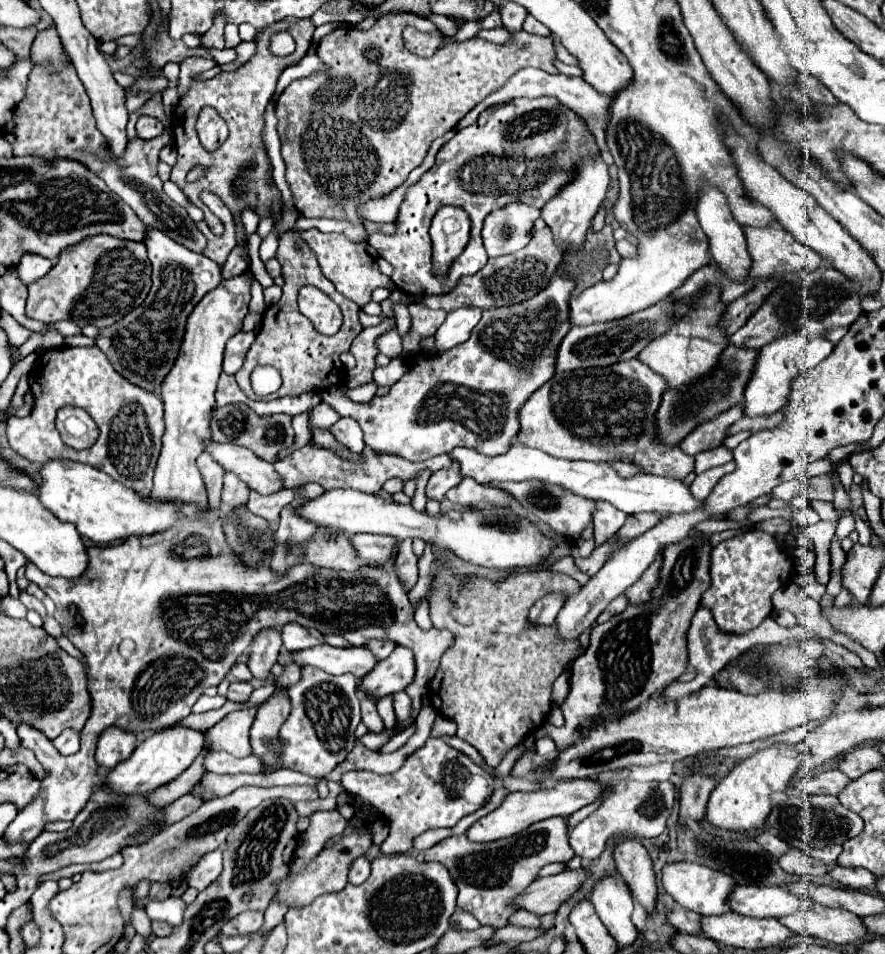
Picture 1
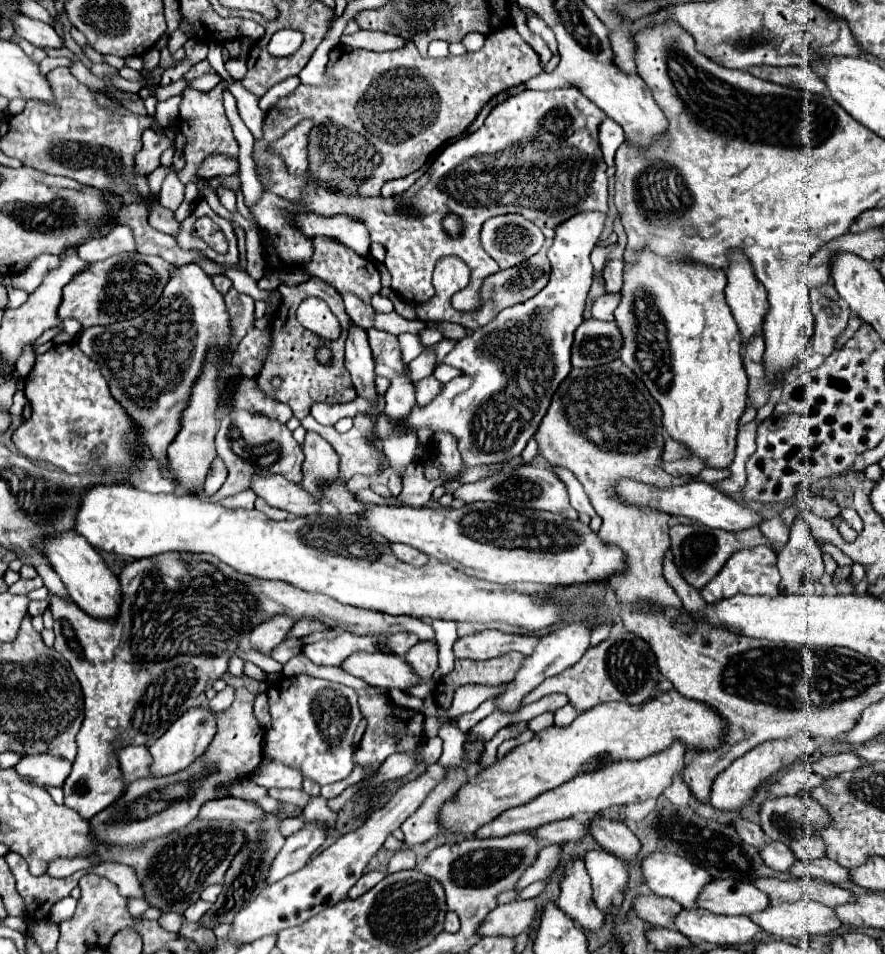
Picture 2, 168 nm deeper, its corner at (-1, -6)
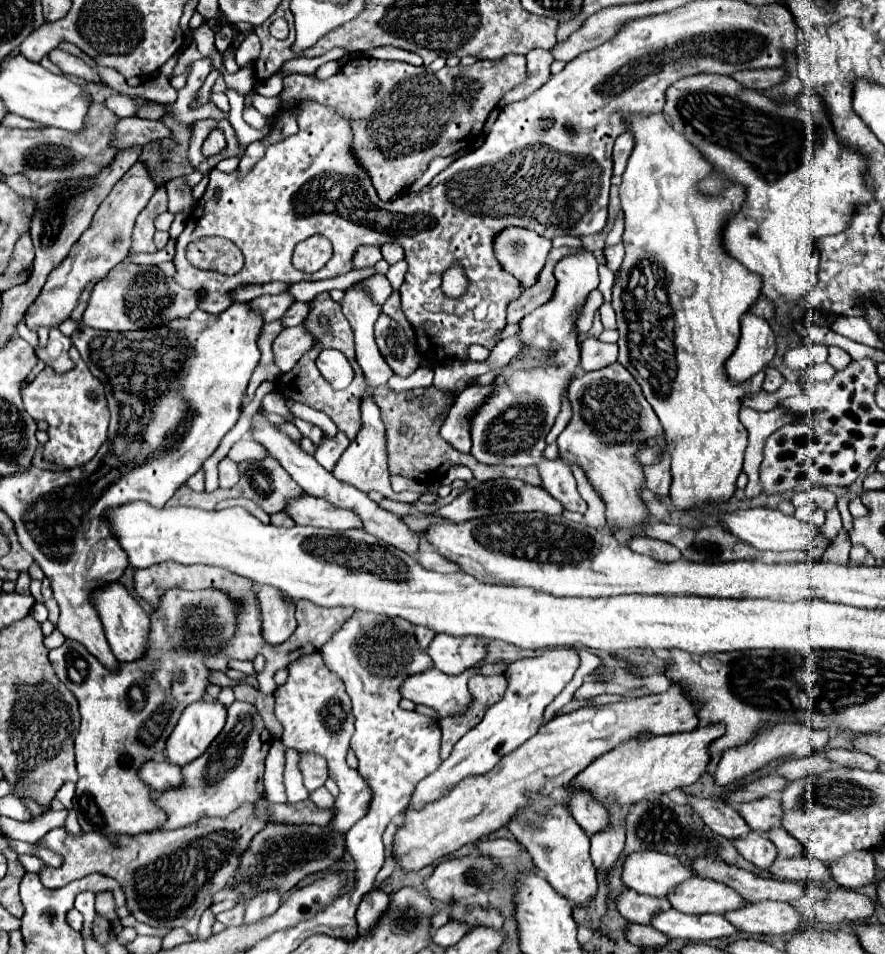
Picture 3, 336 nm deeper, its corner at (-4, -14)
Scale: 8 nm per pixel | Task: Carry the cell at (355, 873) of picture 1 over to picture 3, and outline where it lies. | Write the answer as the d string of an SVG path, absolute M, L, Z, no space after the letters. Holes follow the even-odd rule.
M374 888L370 890L362 902L360 908L356 910L356 920L358 920L358 930L364 932L368 928L372 928L376 924L376 920L380 918L380 914L386 910L390 902L390 896L382 890L382 888Z

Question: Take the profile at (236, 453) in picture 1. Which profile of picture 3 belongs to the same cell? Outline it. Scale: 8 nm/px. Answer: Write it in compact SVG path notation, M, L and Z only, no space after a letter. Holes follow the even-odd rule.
M302 494L300 498L288 498L284 512L296 522L306 526L322 526L332 530L346 530L346 528L360 528L360 518L354 512L342 510L326 502L324 498L312 498Z

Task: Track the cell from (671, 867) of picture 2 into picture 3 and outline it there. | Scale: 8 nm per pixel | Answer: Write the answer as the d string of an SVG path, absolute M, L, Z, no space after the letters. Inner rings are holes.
M634 852L626 858L622 880L628 888L638 894L648 894L656 898L666 898L674 886L690 880L694 870L680 862L676 856L668 856L662 852Z

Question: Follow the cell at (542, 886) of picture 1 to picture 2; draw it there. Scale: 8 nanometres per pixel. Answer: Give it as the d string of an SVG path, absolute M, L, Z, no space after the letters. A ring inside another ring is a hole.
M533 900L509 902L509 904L503 904L503 906L497 906L495 910L491 910L485 916L485 920L481 922L481 926L477 928L477 934L481 934L481 938L517 936L531 926L535 916L537 916L537 910L535 910Z

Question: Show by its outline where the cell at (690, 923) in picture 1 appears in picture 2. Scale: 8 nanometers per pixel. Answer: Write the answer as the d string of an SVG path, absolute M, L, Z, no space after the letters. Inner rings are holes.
M639 894L633 898L633 908L643 922L651 926L665 926L669 928L675 914L681 912L681 906L671 898L661 898L655 894Z

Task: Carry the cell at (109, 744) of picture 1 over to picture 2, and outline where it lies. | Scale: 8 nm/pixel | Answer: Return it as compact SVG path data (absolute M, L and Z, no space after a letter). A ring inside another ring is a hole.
M127 746L119 750L119 764L123 774L133 774L133 778L147 778L151 754L147 746Z

